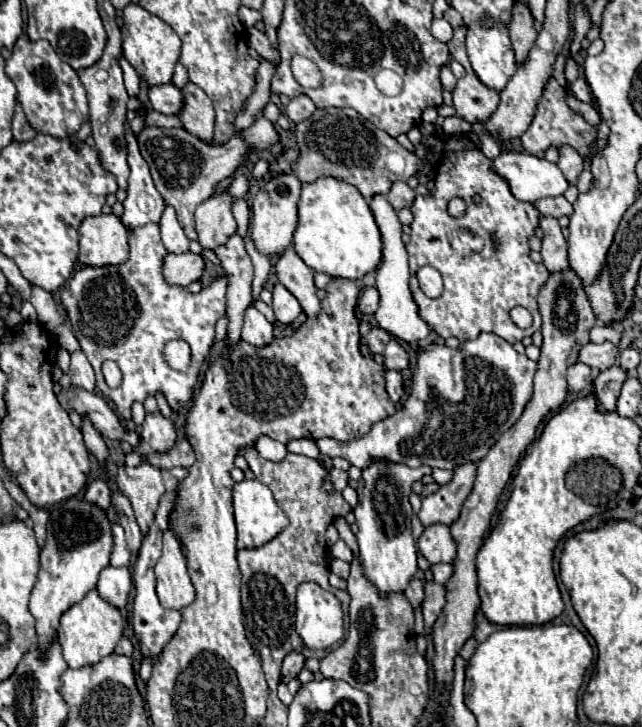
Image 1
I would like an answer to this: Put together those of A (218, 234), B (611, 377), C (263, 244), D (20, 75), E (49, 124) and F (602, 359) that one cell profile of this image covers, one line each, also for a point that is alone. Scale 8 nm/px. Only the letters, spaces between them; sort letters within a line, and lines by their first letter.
A
B
C
D E
F

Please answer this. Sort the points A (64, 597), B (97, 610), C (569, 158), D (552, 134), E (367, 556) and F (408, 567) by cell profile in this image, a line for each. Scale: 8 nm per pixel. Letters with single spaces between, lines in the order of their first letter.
A
B
C
D
E F

